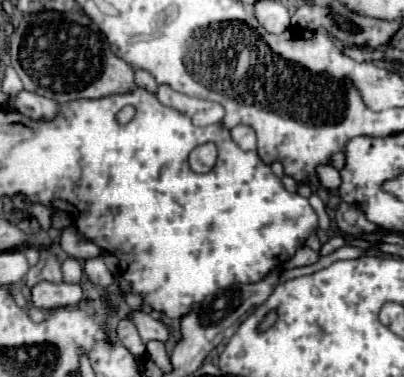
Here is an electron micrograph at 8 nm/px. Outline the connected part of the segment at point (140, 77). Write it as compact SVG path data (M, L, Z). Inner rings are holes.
M134 70L134 82L136 82L136 86L140 86L140 88L146 88L148 92L156 92L156 80L154 80L154 76L150 74L150 72L146 72L146 70Z

